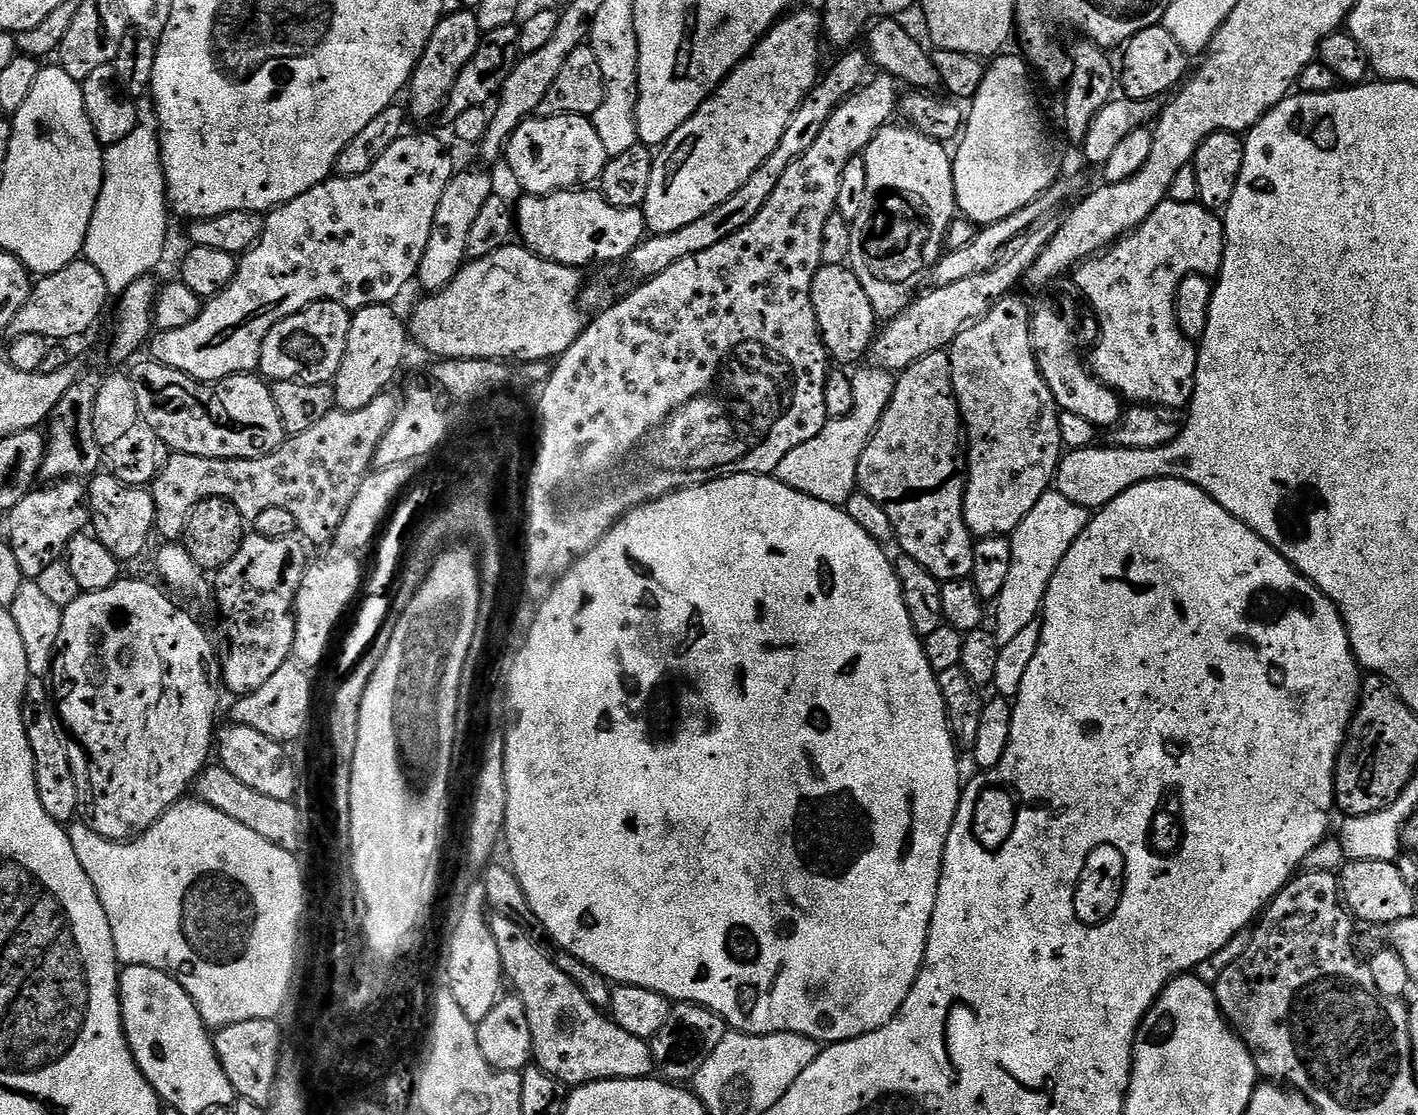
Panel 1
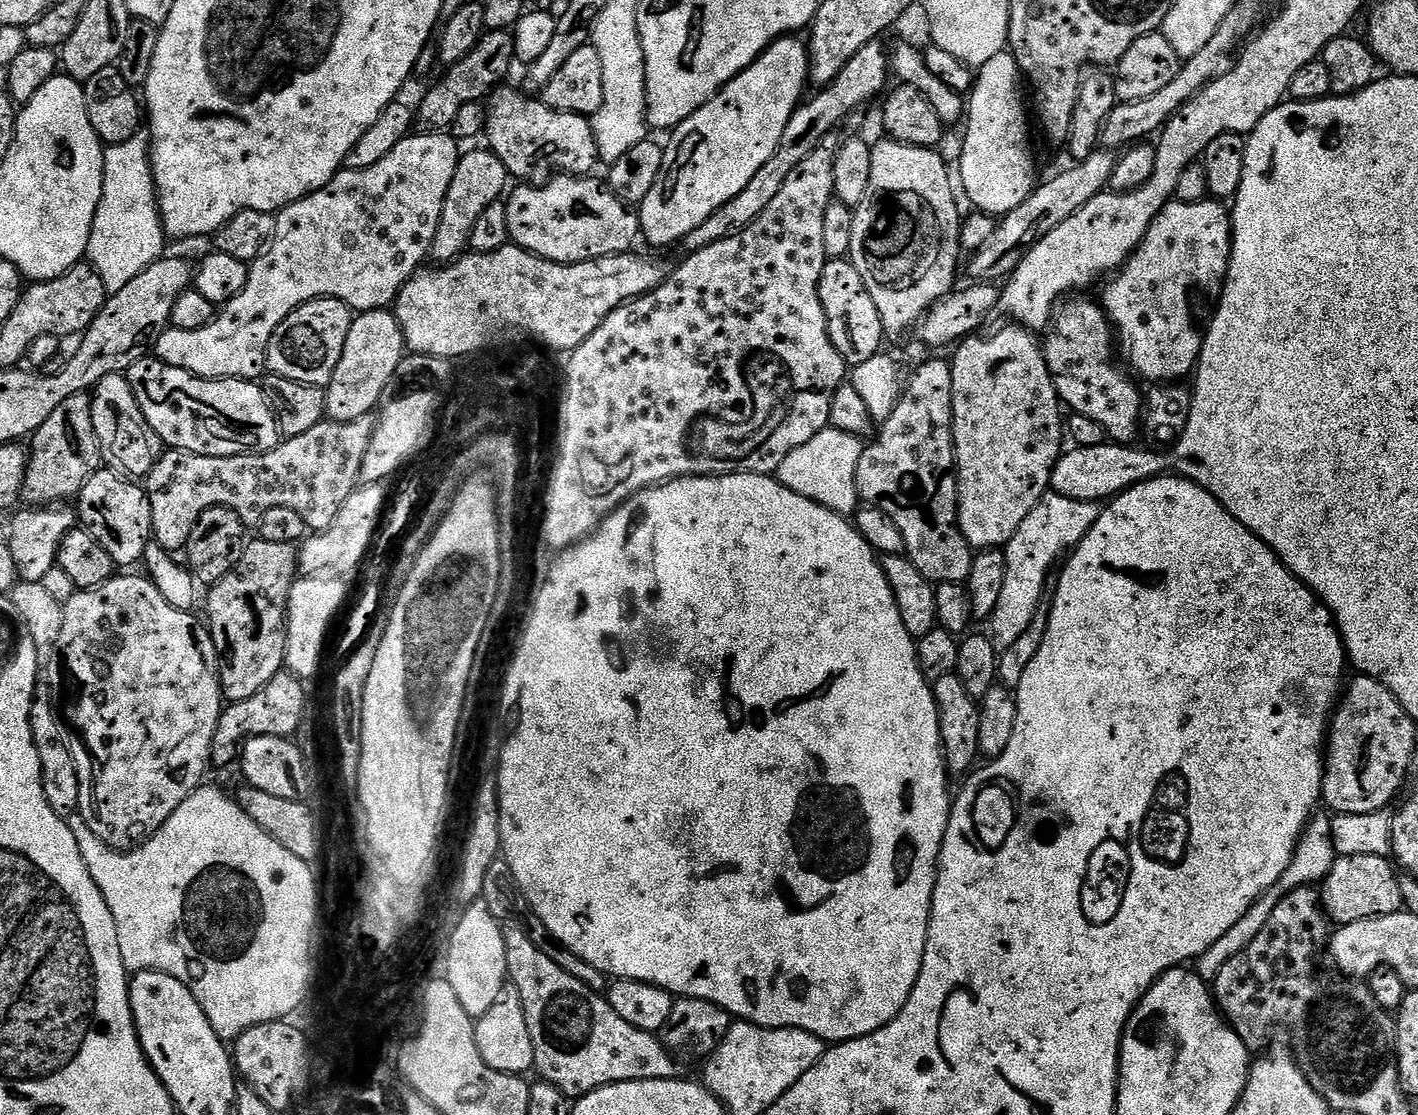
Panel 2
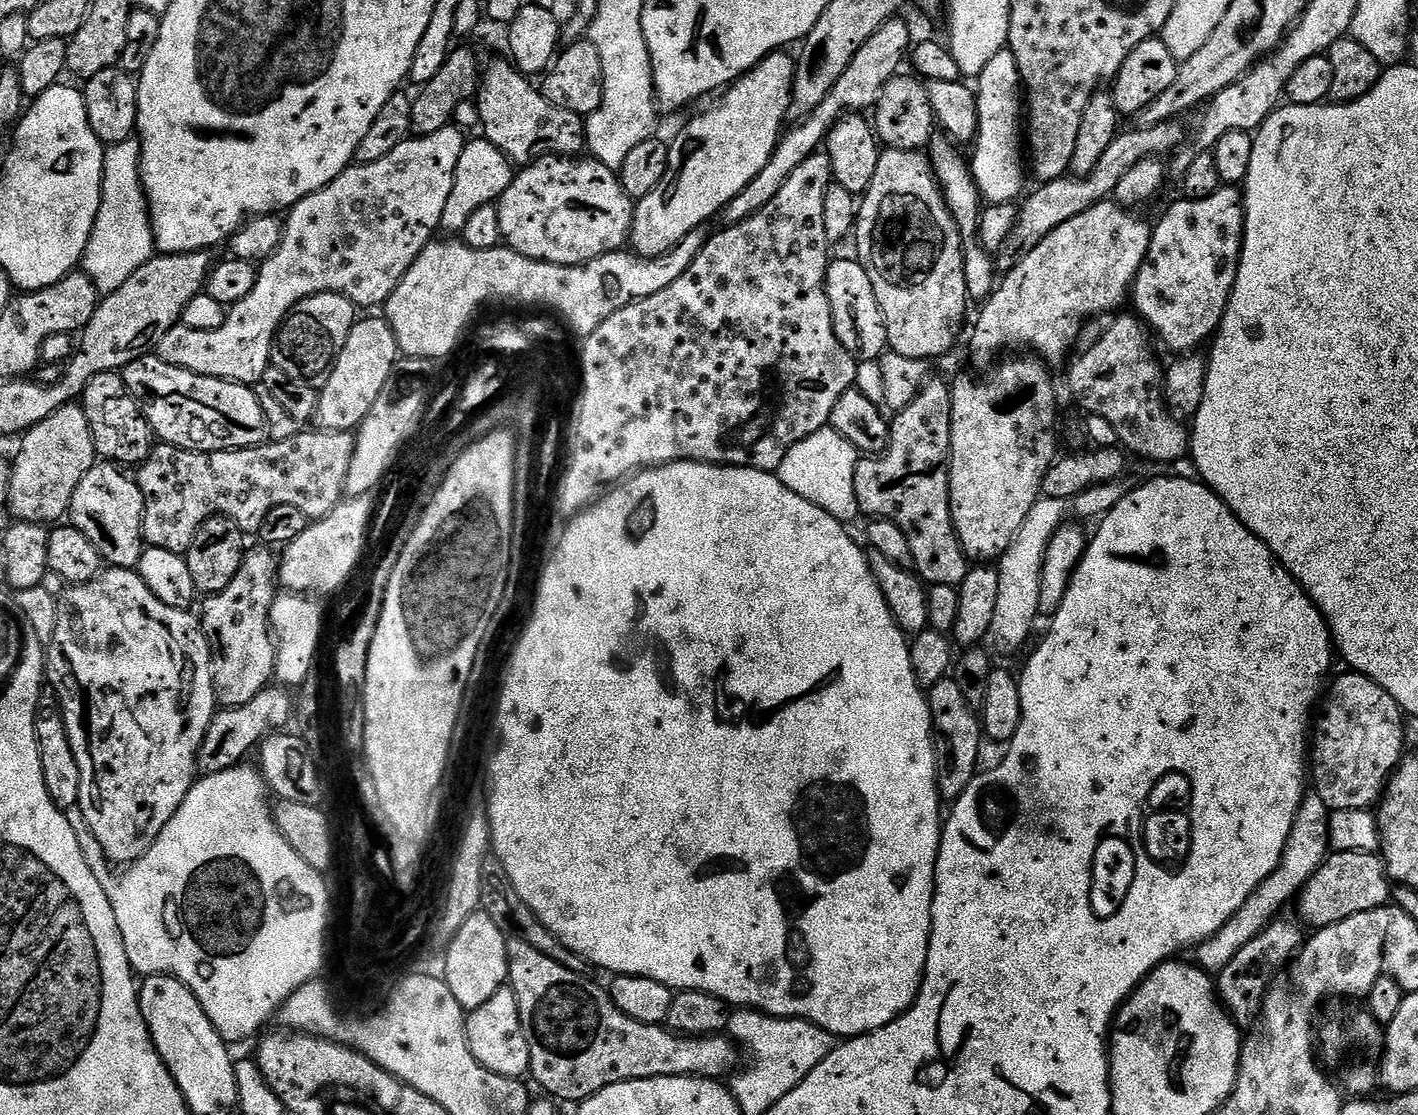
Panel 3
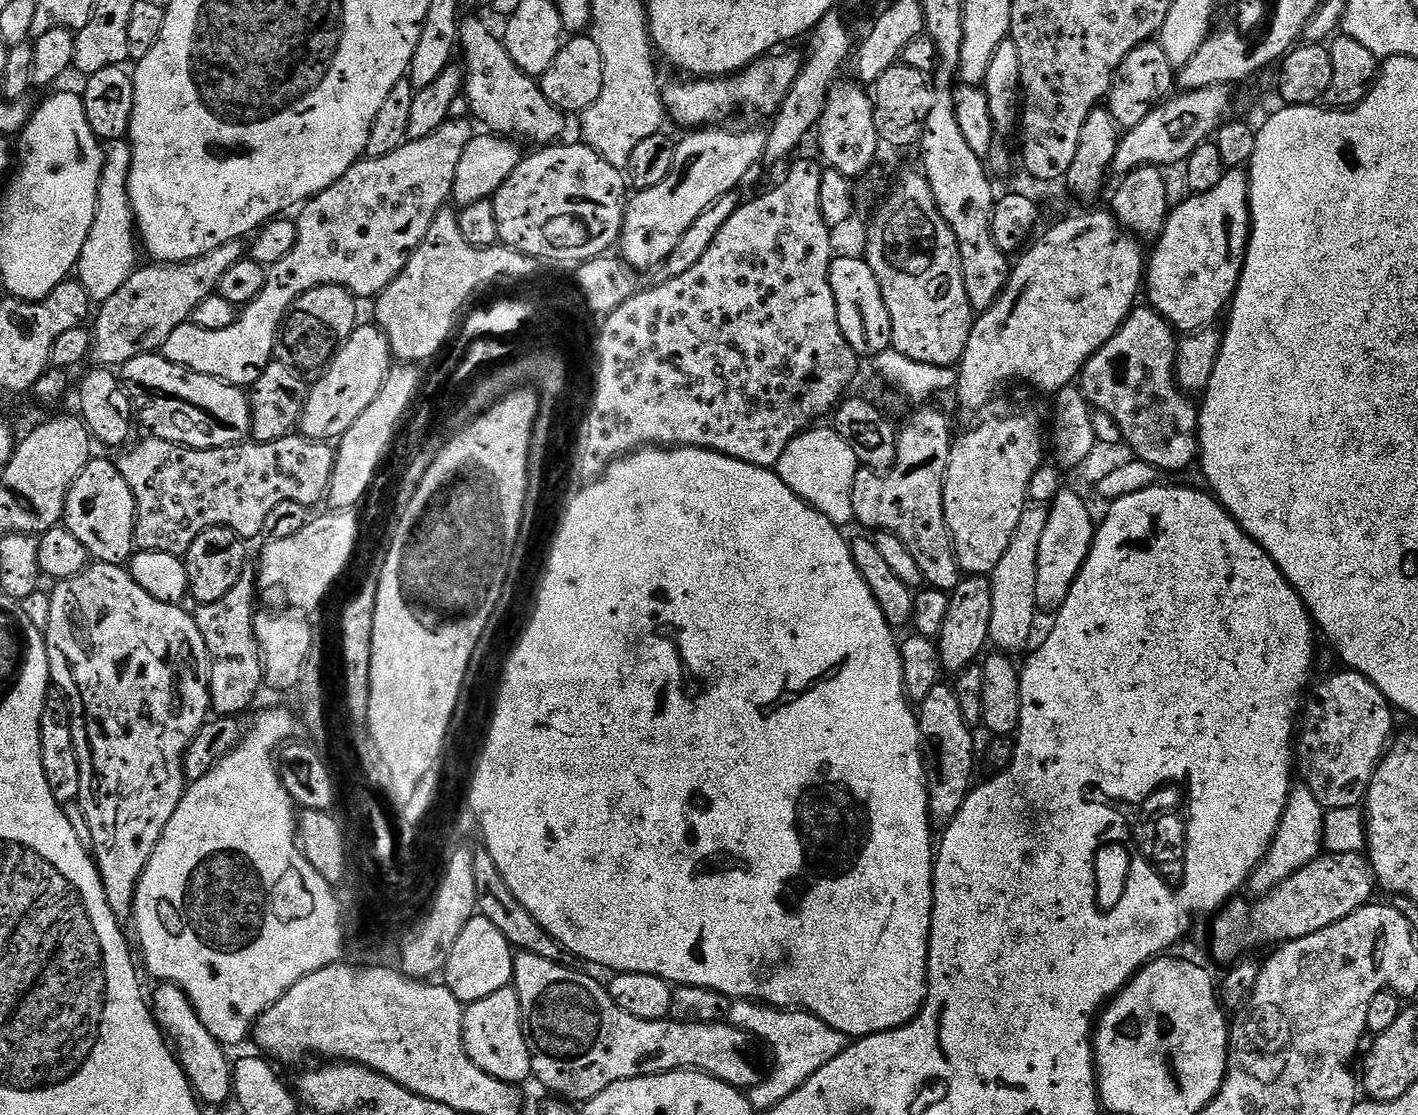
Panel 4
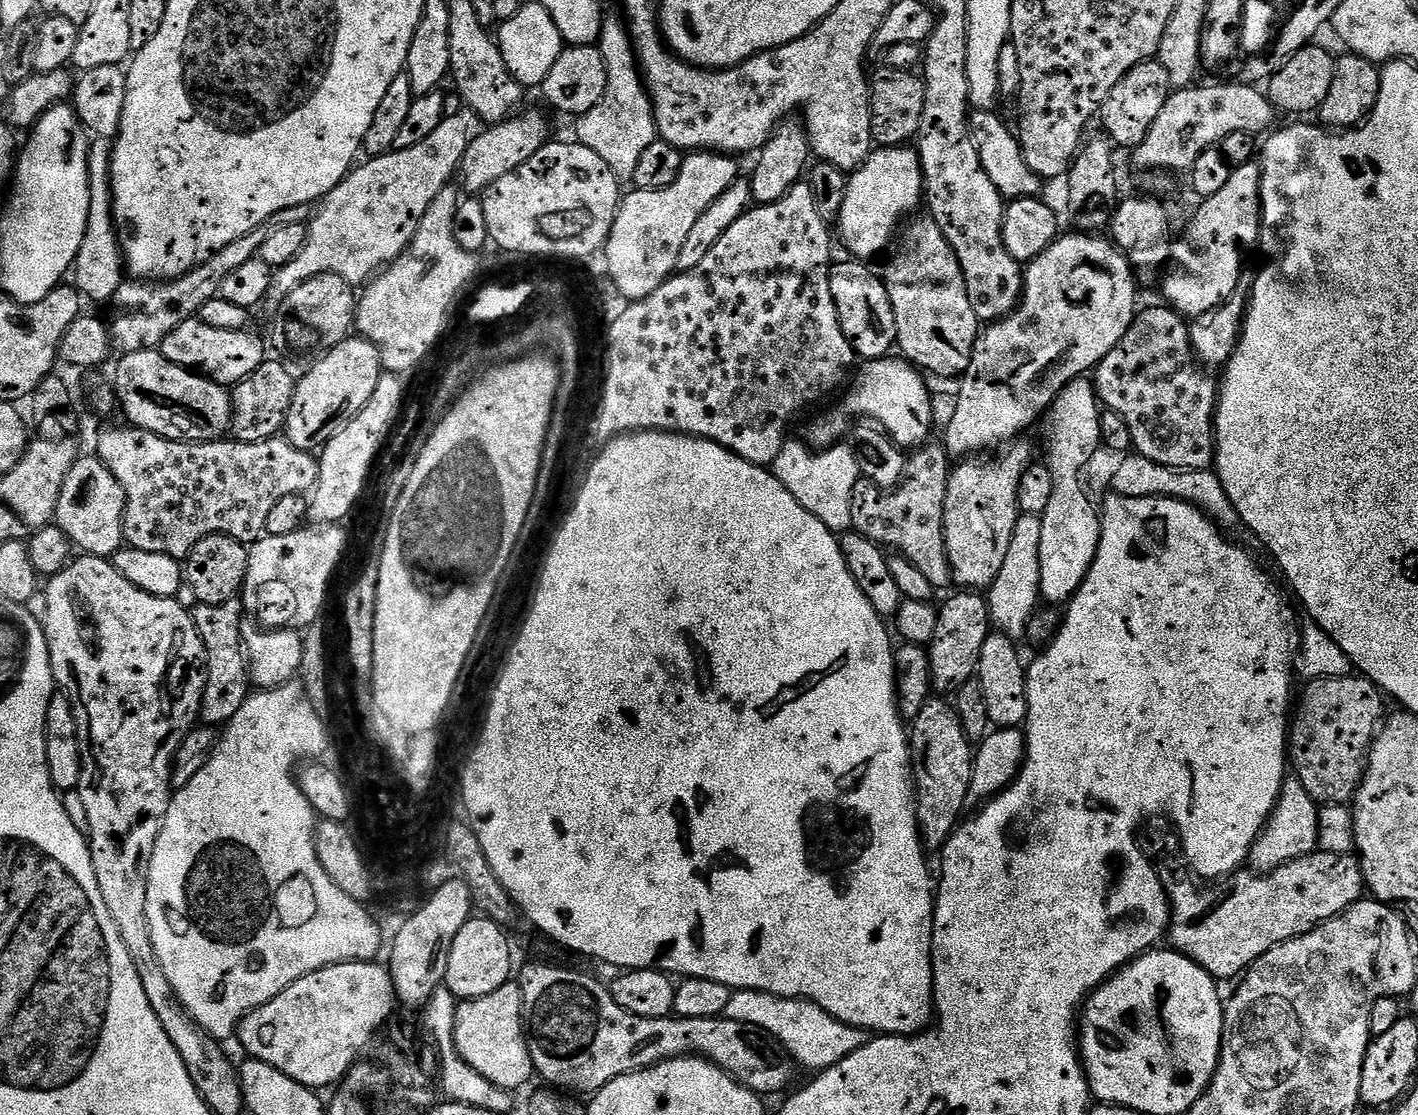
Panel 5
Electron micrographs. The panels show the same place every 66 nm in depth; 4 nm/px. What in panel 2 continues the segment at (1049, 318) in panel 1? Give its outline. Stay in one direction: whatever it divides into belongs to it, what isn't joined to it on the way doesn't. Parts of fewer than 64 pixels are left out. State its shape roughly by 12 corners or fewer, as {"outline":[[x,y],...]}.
{"outline":[[1064,298],[1042,340],[1060,403],[1109,441],[1142,432],[1097,301]]}

